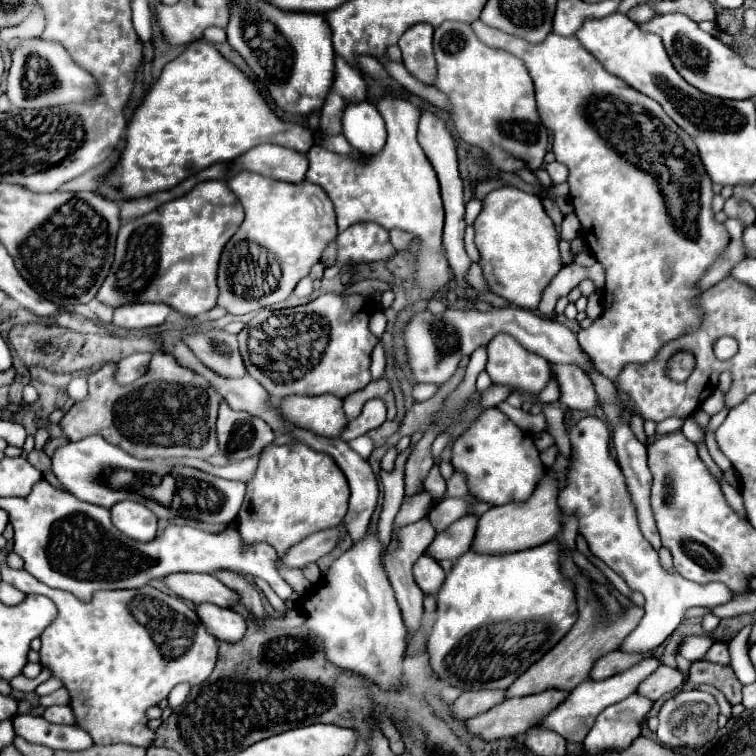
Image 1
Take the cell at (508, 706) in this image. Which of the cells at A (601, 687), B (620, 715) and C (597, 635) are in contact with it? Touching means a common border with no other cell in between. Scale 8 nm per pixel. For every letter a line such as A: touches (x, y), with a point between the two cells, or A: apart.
A: touches (551, 709)
B: apart
C: touches (537, 693)

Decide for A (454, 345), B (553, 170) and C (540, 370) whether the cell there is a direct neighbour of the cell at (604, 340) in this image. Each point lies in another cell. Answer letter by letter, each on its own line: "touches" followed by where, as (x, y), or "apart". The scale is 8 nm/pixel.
A: touches (582, 348)
B: touches (565, 166)
C: apart

